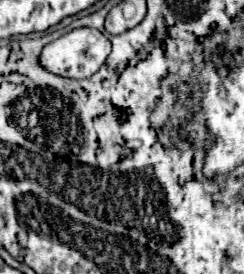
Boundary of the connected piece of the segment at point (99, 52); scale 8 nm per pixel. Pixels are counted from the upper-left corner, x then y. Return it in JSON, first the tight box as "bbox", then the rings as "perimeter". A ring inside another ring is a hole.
{"bbox":[40,29,110,79],"perimeter":[[[74,29],[48,43],[40,55],[40,63],[56,75],[84,79],[94,75],[108,55],[110,41],[98,29]]]}

